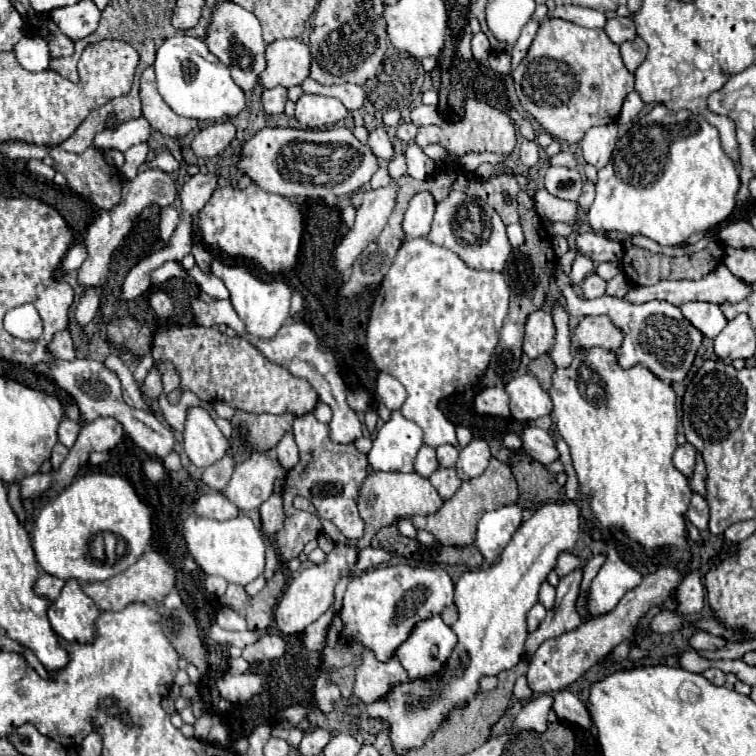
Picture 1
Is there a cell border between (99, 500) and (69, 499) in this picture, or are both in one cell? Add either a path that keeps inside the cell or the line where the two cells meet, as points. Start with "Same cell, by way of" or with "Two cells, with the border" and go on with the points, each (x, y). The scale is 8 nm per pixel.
Same cell, by way of (99, 499), (82, 491)

